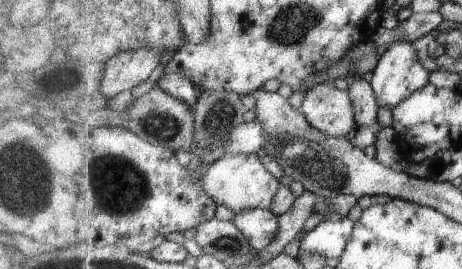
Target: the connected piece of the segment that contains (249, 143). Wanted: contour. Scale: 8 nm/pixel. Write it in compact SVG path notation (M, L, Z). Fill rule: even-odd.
M243 122L224 140L224 152L227 154L256 153L266 144L266 134L260 122Z

